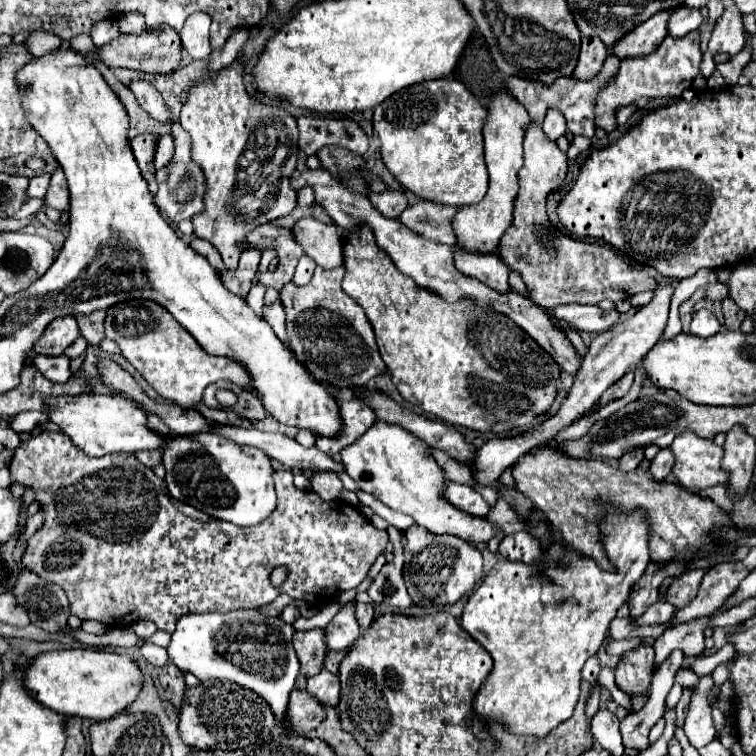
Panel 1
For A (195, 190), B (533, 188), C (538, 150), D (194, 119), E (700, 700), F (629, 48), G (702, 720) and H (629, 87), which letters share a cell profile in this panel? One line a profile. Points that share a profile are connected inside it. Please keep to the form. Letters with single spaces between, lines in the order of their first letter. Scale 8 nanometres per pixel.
A
B C
D
E G
F
H

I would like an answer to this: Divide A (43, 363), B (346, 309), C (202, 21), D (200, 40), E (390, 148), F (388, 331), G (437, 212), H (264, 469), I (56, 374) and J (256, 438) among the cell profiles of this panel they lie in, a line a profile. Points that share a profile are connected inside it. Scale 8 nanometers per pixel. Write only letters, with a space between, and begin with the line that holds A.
A I
B
C D
E
F
G
H
J

